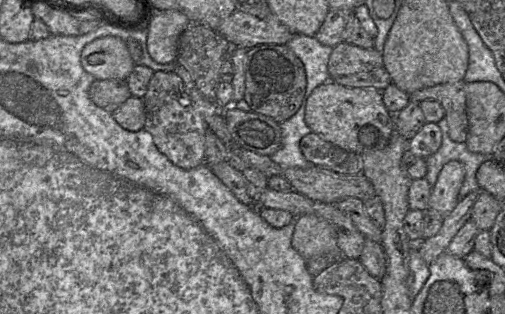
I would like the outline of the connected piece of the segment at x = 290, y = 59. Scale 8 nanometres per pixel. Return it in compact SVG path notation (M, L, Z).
M261 44L247 49L244 100L252 112L282 123L300 109L306 85L304 64L286 44Z

